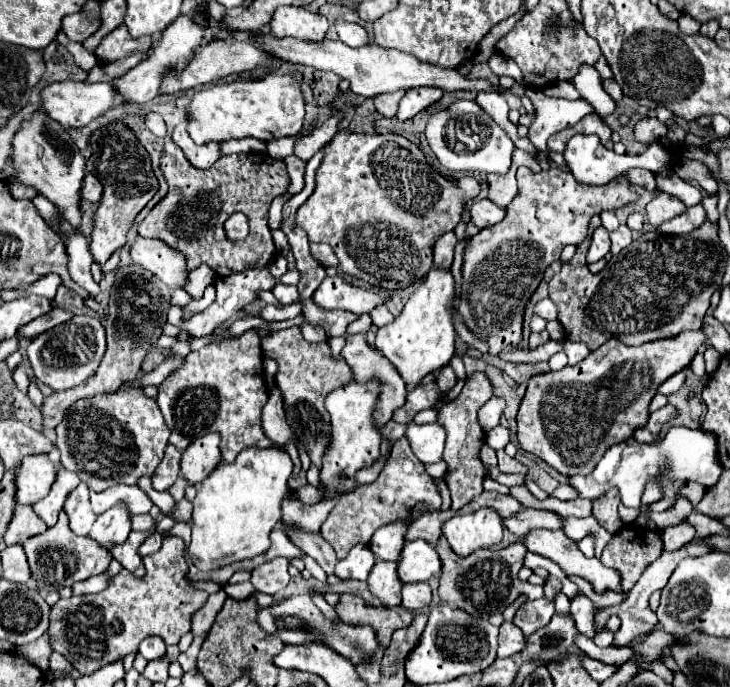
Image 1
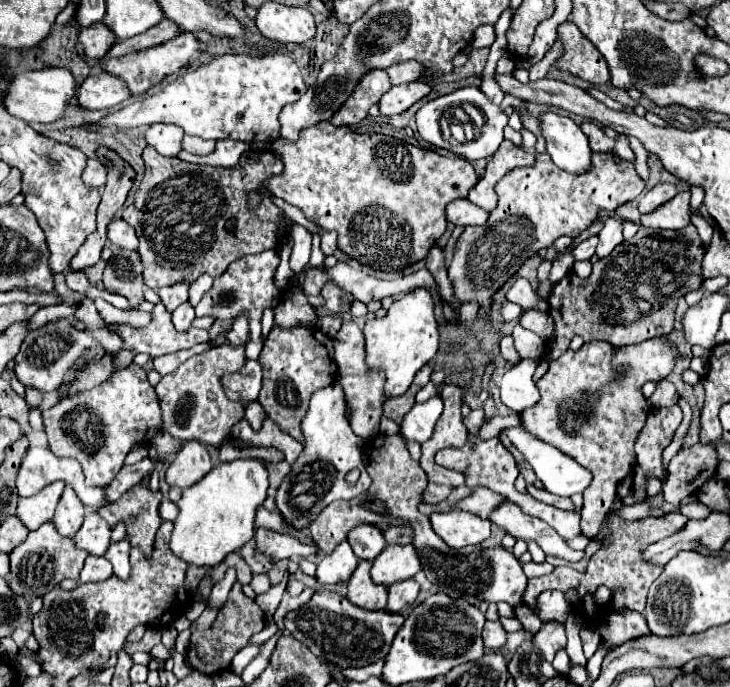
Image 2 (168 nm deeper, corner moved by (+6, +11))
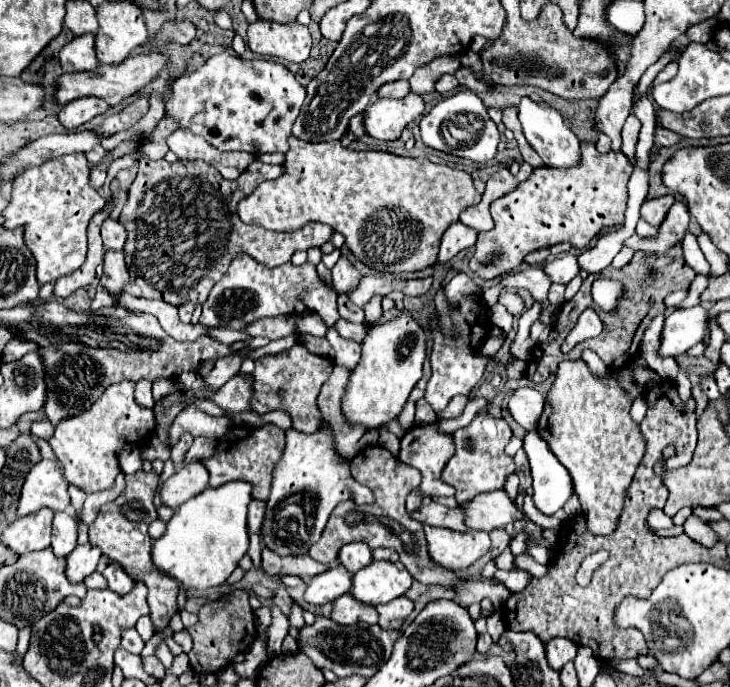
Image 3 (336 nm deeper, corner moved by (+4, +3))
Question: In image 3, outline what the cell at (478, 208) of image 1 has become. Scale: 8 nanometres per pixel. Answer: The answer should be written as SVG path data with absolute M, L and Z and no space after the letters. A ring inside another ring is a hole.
M459 222L451 224L451 228L447 228L447 232L443 234L437 262L439 264L449 262L461 250L471 248L475 244L475 240L477 240L477 232L471 232L471 228L467 228L465 224L459 224Z

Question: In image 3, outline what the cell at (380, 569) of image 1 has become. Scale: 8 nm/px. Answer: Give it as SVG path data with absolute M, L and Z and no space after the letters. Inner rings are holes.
M345 594L333 602L331 620L341 626L351 626L357 622L377 624L377 612L375 608L363 608L363 604L355 604L355 600L349 600L349 594Z

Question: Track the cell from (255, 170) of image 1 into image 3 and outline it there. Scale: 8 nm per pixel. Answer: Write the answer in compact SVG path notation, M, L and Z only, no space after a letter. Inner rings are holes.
M139 158L139 174L129 186L127 202L121 210L119 222L127 230L127 242L123 246L123 254L127 260L129 270L133 272L131 282L125 286L125 292L131 296L139 298L151 298L151 300L163 300L173 306L181 306L183 302L195 302L203 304L213 288L215 282L223 278L227 272L231 260L239 254L245 252L253 256L257 262L275 268L291 260L293 252L297 250L309 250L309 248L321 248L325 242L331 240L335 230L325 224L307 224L307 228L301 228L299 232L269 232L259 226L251 226L239 220L237 212L237 202L243 196L249 196L261 182L279 178L285 172L283 166L267 166L259 160L243 172L237 180L229 182L219 172L201 162L201 160L177 160L175 164L169 164L165 160L149 160L149 158Z

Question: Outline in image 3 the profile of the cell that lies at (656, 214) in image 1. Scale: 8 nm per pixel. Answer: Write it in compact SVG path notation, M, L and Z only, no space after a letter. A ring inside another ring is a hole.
M661 196L661 198L653 198L653 200L645 200L641 206L641 218L645 222L649 222L651 226L659 228L659 224L665 220L673 202L675 202L673 196Z

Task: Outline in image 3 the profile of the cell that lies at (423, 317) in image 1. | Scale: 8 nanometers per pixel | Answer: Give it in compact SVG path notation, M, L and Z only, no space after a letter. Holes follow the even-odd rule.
M401 314L391 322L371 326L363 342L361 360L351 372L349 384L341 398L343 418L351 426L359 424L365 430L379 430L383 424L395 420L401 414L413 386L421 378L425 356L425 332L411 316Z

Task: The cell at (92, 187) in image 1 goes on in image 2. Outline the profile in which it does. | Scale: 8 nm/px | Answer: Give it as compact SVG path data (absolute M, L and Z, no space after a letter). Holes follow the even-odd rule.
M89 160L87 168L83 172L83 182L91 188L101 188L105 184L105 176L107 176L105 168L97 160Z

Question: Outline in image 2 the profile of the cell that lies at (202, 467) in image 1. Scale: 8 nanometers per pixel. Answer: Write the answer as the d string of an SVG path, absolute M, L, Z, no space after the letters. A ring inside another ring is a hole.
M187 440L175 454L175 460L167 468L165 480L169 486L187 488L199 482L213 468L209 446L199 440Z

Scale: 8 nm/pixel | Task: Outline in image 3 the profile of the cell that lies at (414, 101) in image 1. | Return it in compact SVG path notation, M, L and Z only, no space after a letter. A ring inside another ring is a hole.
M409 94L403 100L377 98L363 110L365 132L377 140L399 140L409 122L421 116L425 102L419 94Z

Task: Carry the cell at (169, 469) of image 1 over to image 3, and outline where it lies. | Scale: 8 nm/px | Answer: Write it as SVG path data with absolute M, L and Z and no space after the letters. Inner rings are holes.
M117 476L115 478L115 484L109 488L109 490L101 490L101 492L93 492L93 494L87 494L85 502L83 502L83 512L81 514L75 514L75 520L77 522L85 522L85 524L91 524L99 512L99 508L111 500L115 500L115 496L119 496L119 492L123 490L123 476Z

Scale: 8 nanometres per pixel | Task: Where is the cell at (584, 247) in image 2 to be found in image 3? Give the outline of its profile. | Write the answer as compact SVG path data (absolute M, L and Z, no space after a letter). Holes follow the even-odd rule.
M565 254L551 262L545 262L543 270L551 282L559 284L569 284L579 274L579 266L575 264L575 254Z

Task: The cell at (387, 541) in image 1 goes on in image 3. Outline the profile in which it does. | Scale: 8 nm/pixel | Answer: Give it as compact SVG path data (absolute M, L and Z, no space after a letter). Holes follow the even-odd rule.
M353 542L353 544L345 544L339 550L337 562L341 566L345 566L351 574L359 572L361 568L365 568L371 562L371 548L367 548L363 542Z

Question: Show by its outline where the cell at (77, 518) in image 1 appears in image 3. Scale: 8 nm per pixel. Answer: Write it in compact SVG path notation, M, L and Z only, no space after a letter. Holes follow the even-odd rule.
M69 512L55 514L53 520L53 536L51 550L55 556L69 556L69 552L77 546L77 524Z

